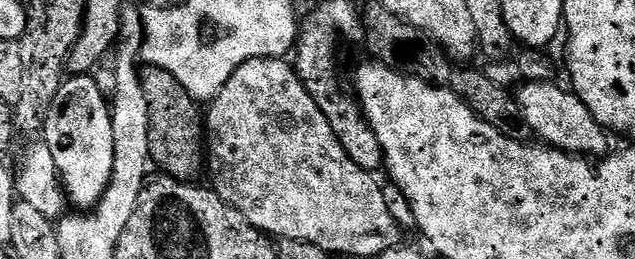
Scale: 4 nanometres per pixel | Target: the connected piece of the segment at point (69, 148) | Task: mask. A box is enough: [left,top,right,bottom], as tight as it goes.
[41,76,115,208]

